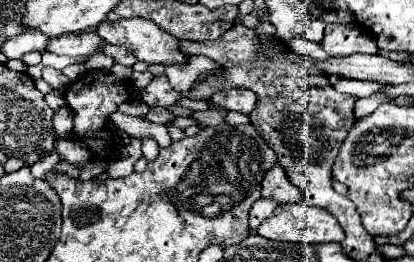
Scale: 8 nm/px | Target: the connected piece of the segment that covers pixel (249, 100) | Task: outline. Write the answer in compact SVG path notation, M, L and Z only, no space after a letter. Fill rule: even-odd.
M225 88L225 90L217 90L217 94L211 96L213 102L221 108L227 110L237 110L237 112L251 112L255 108L255 94L251 90L241 90L241 88Z

